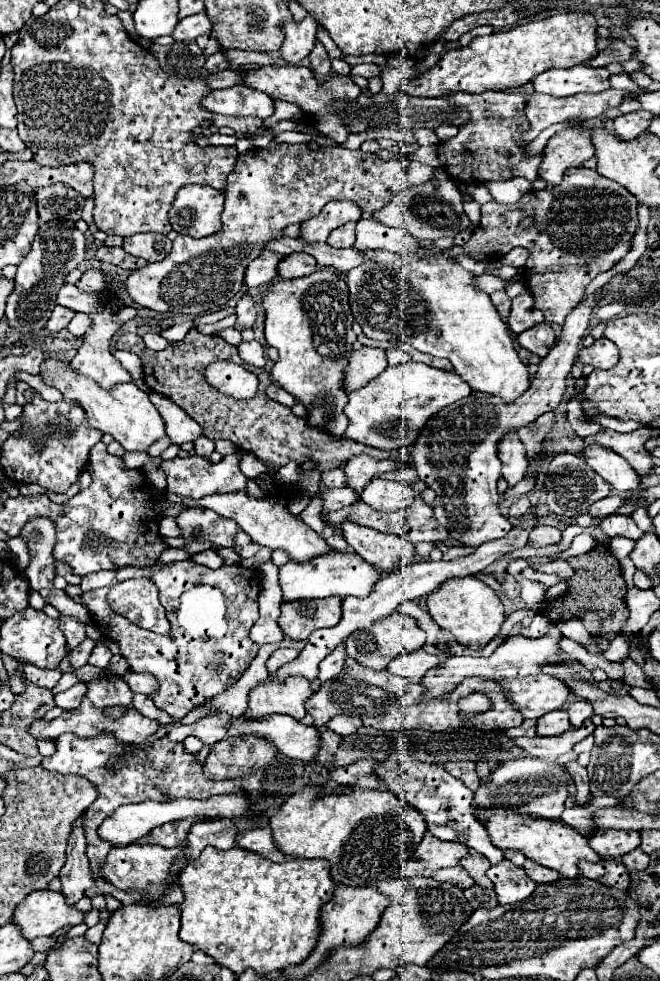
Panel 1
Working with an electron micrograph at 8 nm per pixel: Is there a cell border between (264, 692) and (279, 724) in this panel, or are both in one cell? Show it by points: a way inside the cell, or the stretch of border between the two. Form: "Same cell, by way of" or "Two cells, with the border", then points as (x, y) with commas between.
Two cells, with the border (244, 715), (244, 718), (247, 718), (249, 721), (270, 718), (271, 715), (276, 714), (287, 714), (300, 720)

